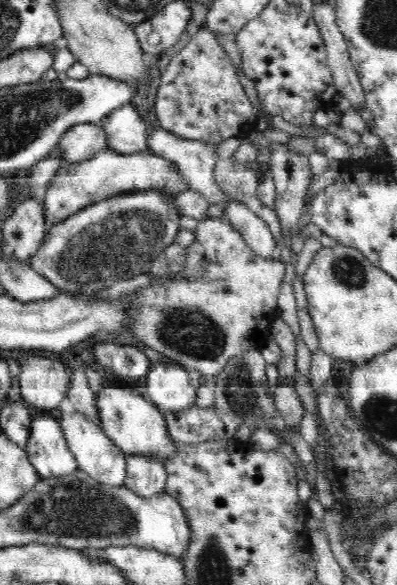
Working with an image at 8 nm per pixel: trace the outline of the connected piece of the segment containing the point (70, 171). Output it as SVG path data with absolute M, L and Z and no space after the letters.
M105 149L84 162L62 161L62 168L50 180L50 185L42 193L44 198L44 224L46 230L52 225L66 220L80 212L82 208L96 205L104 200L132 193L158 192L168 197L178 197L189 190L189 182L178 165L152 152L136 152L132 155L117 154Z

